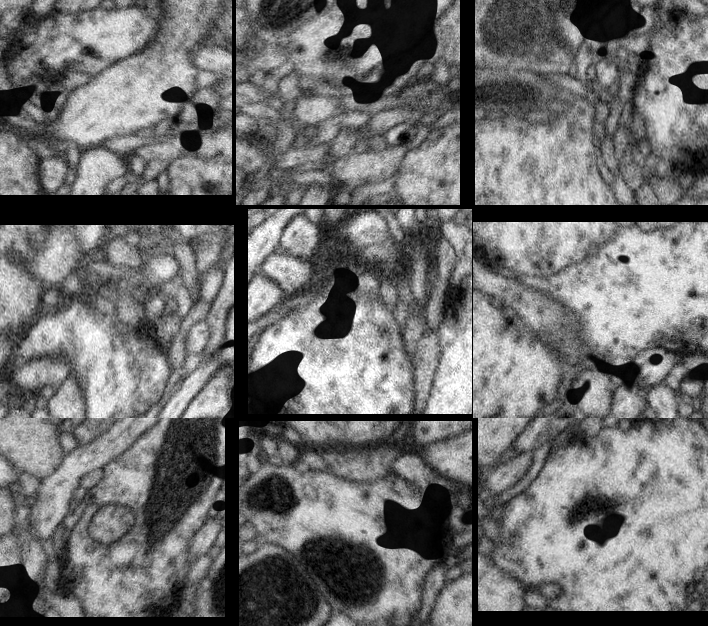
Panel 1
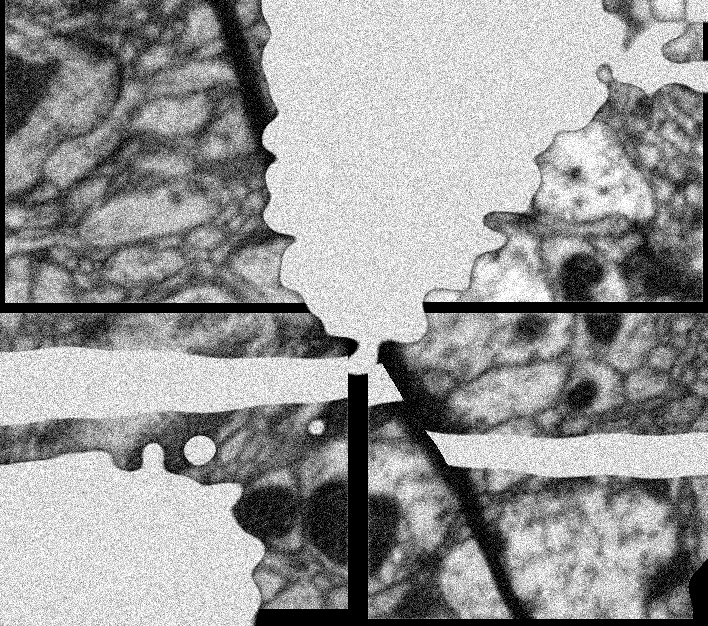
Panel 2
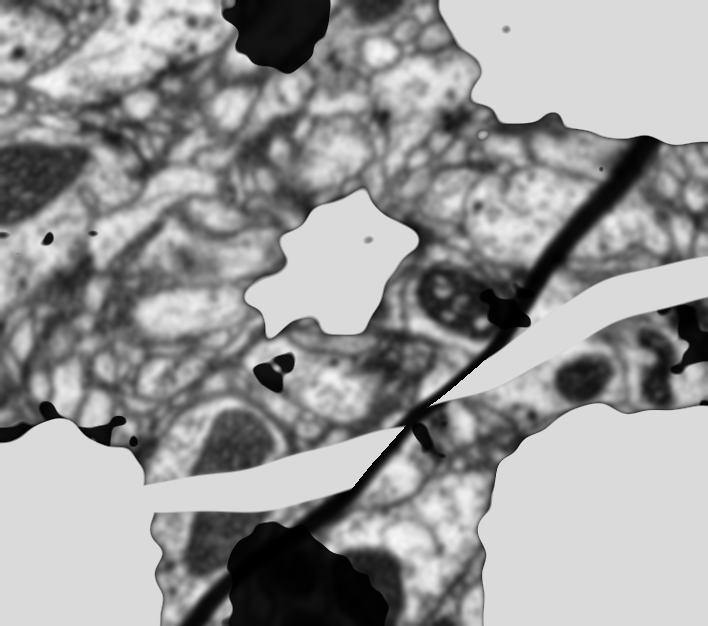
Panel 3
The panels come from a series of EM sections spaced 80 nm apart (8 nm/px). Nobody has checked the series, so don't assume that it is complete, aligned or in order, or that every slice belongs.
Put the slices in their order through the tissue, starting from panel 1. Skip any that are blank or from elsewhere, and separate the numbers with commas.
1, 2, 3

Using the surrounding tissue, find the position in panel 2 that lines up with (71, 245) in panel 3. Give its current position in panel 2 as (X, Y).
(34, 176)

